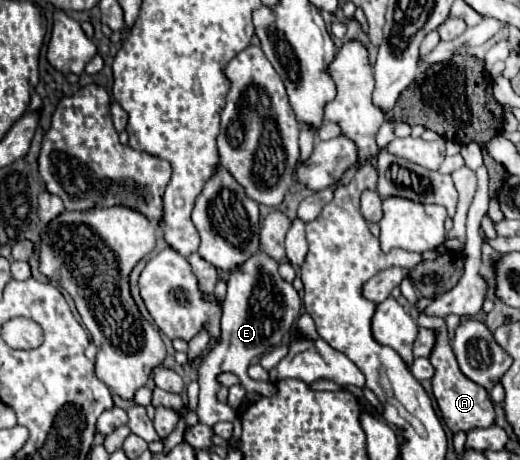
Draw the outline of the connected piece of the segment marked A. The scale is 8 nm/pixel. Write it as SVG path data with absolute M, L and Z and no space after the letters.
M420 315L418 317L418 325L422 327L430 327L430 329L436 329L438 333L438 341L436 341L436 347L430 355L430 361L436 369L434 377L432 377L432 389L434 389L434 397L438 401L438 407L442 411L442 417L446 421L446 425L452 429L452 433L458 433L458 431L470 431L474 427L490 427L494 425L494 407L492 407L492 401L488 397L488 391L482 389L480 385L476 385L474 381L470 381L458 367L456 363L456 357L450 349L450 341L446 337L446 325L444 325L444 319L440 317L428 317L428 315Z

